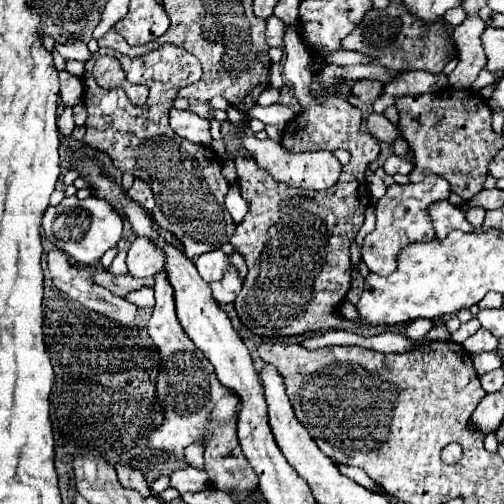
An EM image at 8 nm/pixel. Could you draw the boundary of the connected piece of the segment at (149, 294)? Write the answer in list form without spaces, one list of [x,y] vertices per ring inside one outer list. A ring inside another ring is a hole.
[[[141,288],[141,290],[135,290],[131,294],[125,296],[127,300],[135,302],[137,306],[141,308],[152,308],[155,305],[154,290],[152,288]]]

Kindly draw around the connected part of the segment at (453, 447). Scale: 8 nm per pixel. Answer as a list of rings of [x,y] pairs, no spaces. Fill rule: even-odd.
[[[458,443],[448,444],[441,452],[441,459],[447,465],[456,464],[462,456],[462,447]]]

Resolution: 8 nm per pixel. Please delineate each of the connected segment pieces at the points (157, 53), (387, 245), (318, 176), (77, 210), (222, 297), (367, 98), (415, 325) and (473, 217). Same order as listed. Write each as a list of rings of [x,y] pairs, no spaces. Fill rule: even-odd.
[[[165,44],[139,58],[127,58],[113,50],[107,50],[107,54],[117,56],[125,64],[125,74],[131,82],[143,82],[149,86],[149,102],[139,108],[127,100],[123,90],[105,90],[97,86],[91,76],[95,58],[87,60],[83,74],[87,134],[83,140],[91,148],[109,154],[121,172],[131,172],[153,188],[157,206],[151,216],[163,230],[171,232],[181,242],[189,258],[219,250],[223,242],[231,240],[237,228],[223,204],[225,194],[229,192],[229,182],[221,174],[221,160],[213,148],[193,144],[177,136],[169,126],[169,108],[173,106],[175,94],[201,78],[199,60],[173,44]]]
[[[427,176],[419,184],[407,184],[399,186],[393,184],[387,188],[387,194],[377,200],[377,226],[375,232],[371,232],[363,242],[363,260],[369,266],[371,272],[379,276],[389,276],[397,268],[397,258],[403,248],[415,242],[429,242],[435,238],[431,218],[427,214],[427,206],[435,200],[449,198],[451,190],[447,182],[439,176]]]
[[[251,132],[241,134],[239,136],[241,144],[247,148],[247,152],[255,158],[257,166],[267,170],[277,182],[285,182],[287,186],[295,186],[295,188],[305,188],[305,190],[327,190],[331,188],[341,174],[341,162],[331,154],[331,152],[289,152],[287,148],[283,148],[281,142],[275,140],[257,140]]]
[[[77,196],[63,198],[59,206],[49,206],[45,210],[41,226],[47,240],[79,264],[99,262],[109,248],[115,248],[119,244],[123,234],[121,216],[115,210],[111,210],[111,204],[95,196],[89,196],[85,200],[79,200]]]
[[[231,268],[223,276],[223,280],[213,282],[213,300],[217,304],[221,304],[221,306],[235,302],[235,298],[237,298],[239,292],[241,292],[241,282],[239,282],[239,276],[237,276],[235,268]]]
[[[357,80],[353,84],[353,94],[365,103],[373,103],[384,92],[384,86],[369,86],[369,80]]]
[[[419,318],[419,320],[415,320],[415,322],[411,322],[411,324],[403,326],[403,328],[399,328],[397,332],[401,332],[405,338],[417,342],[417,340],[425,338],[431,328],[433,328],[433,322],[431,322],[431,320],[421,320],[421,318]]]
[[[471,208],[465,218],[467,218],[467,222],[469,222],[475,230],[479,230],[481,224],[483,224],[483,218],[485,218],[485,210],[483,210],[483,208]]]

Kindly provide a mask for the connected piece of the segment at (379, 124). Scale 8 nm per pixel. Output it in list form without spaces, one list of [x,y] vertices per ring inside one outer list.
[[[375,112],[369,114],[369,118],[365,122],[365,130],[373,138],[377,138],[379,142],[385,142],[385,144],[391,144],[399,136],[399,130],[383,114],[375,114]]]

